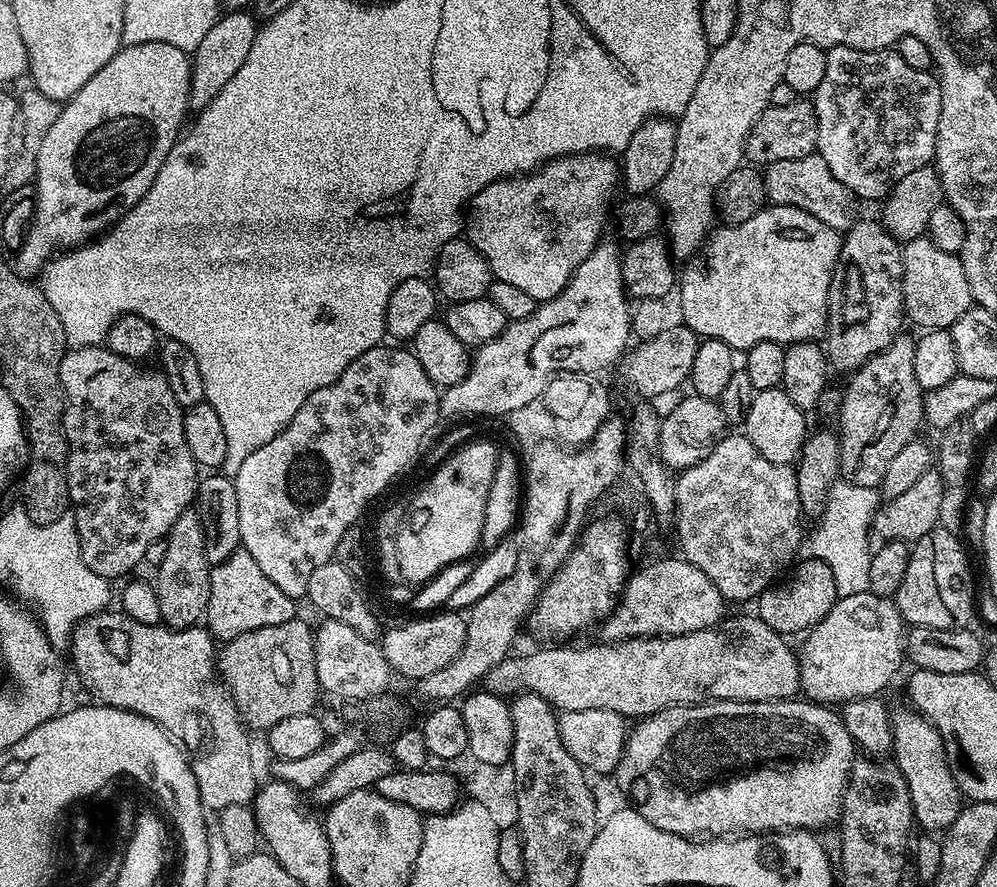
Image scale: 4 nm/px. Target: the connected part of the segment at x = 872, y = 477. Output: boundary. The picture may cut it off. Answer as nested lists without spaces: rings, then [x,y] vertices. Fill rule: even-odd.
[[[905,334],[897,335],[896,339],[892,341],[892,345],[888,348],[884,348],[878,354],[874,354],[870,359],[862,365],[861,368],[856,369],[855,372],[851,373],[850,379],[852,380],[849,384],[846,384],[844,388],[844,397],[842,398],[842,406],[838,413],[838,421],[840,420],[840,428],[838,427],[838,435],[840,438],[840,476],[847,480],[849,484],[854,486],[870,486],[874,489],[879,489],[880,483],[885,477],[886,468],[890,462],[897,457],[898,452],[902,450],[907,443],[915,441],[918,434],[916,431],[919,430],[920,424],[925,423],[924,419],[924,397],[925,393],[918,386],[918,378],[914,378],[914,346],[916,340],[913,337],[904,336]]]

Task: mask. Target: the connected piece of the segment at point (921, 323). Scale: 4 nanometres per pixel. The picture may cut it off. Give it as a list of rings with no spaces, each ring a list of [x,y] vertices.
[[[927,235],[907,241],[903,245],[902,251],[904,254],[902,258],[902,266],[904,267],[902,294],[904,295],[905,317],[909,321],[912,319],[920,327],[920,330],[931,330],[934,328],[951,329],[952,324],[958,322],[958,318],[962,318],[962,314],[966,314],[966,310],[973,307],[974,304],[970,282],[966,282],[966,270],[962,266],[959,255],[934,246],[934,242],[929,240]]]

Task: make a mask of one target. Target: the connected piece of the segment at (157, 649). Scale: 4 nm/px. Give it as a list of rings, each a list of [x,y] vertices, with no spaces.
[[[112,611],[87,616],[72,632],[70,653],[81,682],[96,695],[93,697],[99,703],[145,716],[179,743],[191,763],[192,773],[198,782],[200,801],[205,809],[251,805],[256,798],[258,779],[256,768],[252,765],[252,748],[248,745],[249,733],[240,719],[233,693],[218,675],[218,644],[212,633],[204,626],[169,628],[163,623],[143,625],[123,611]]]

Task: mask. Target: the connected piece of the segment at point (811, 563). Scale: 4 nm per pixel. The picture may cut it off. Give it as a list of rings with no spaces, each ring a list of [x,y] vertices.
[[[807,559],[804,562],[799,561],[793,567],[795,570],[788,580],[771,585],[756,599],[756,606],[758,606],[756,614],[760,620],[766,622],[771,629],[783,636],[791,636],[790,634],[794,632],[803,633],[811,629],[829,613],[838,599],[830,567],[821,560]]]

